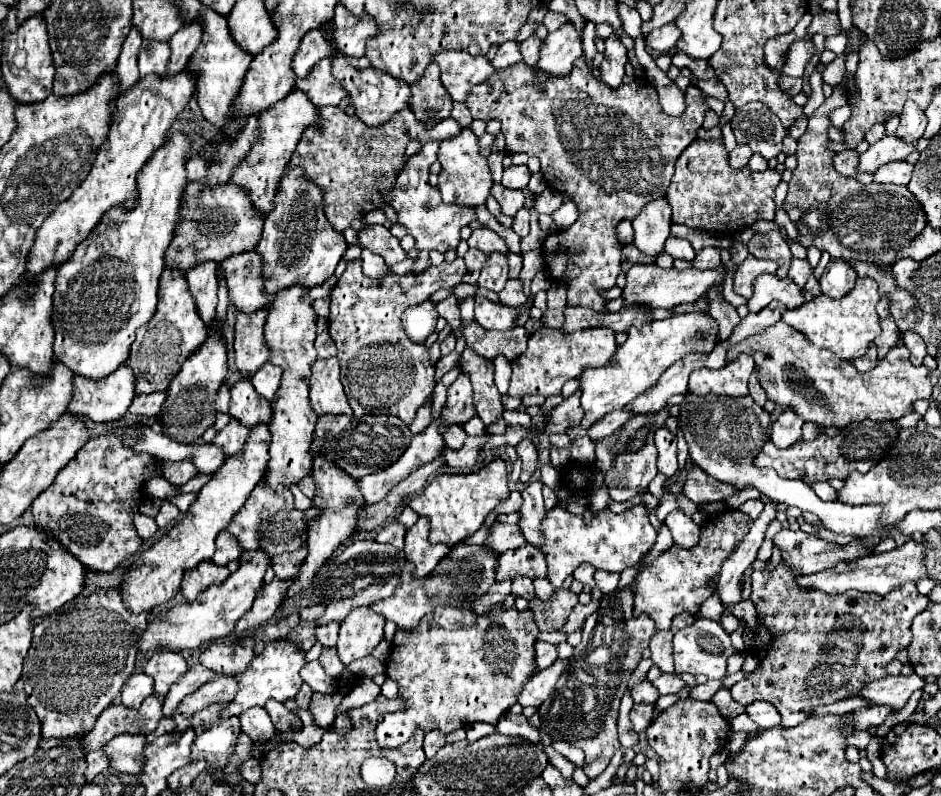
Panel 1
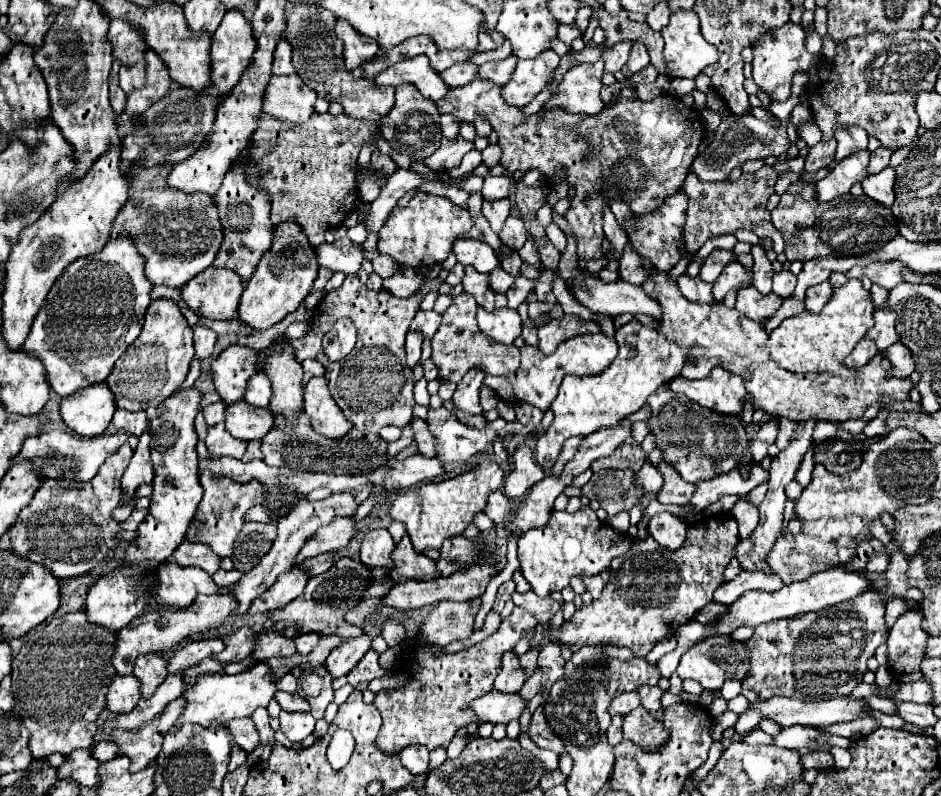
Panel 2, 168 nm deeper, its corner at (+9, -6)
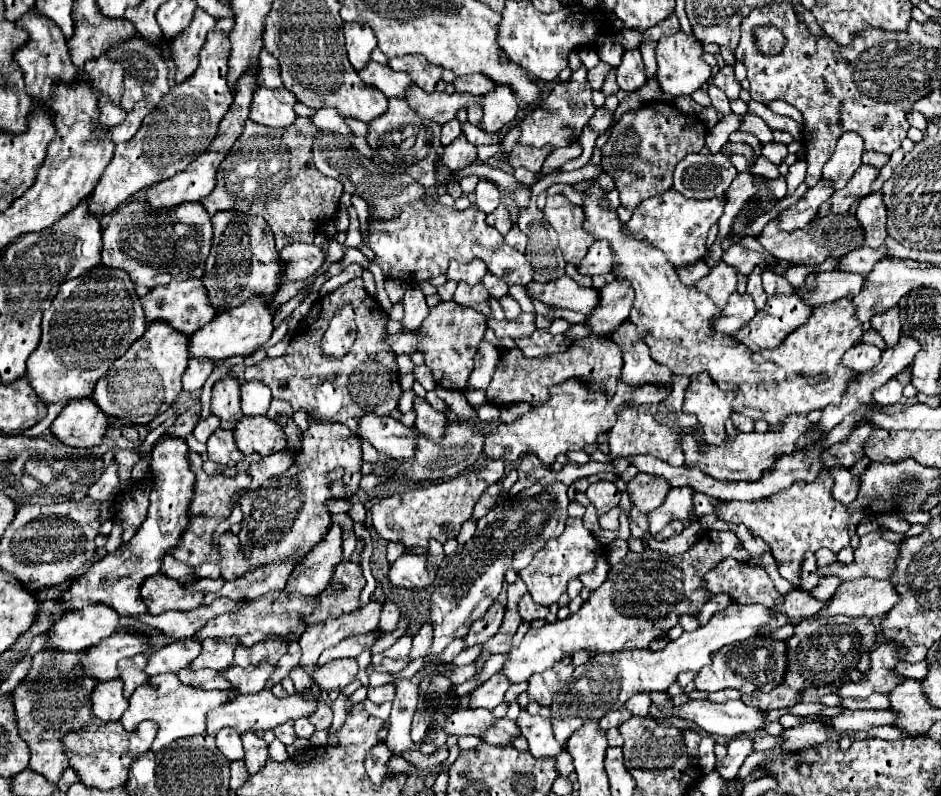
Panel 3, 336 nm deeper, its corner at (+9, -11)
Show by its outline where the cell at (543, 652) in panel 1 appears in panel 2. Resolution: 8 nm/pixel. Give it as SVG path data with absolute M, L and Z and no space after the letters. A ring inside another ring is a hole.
M506 652L502 656L502 668L494 680L494 690L500 692L518 692L520 686L526 682L526 674L520 668L518 656L514 652Z

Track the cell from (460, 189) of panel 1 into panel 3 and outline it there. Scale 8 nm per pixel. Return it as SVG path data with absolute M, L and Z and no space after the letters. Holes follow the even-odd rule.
M460 135L456 141L452 141L448 147L444 147L444 155L438 161L438 167L458 171L474 161L476 161L476 147L470 145L464 135Z

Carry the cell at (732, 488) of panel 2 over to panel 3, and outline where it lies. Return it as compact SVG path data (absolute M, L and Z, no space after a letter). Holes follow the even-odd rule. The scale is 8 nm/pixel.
M676 487L666 495L666 501L652 513L648 513L650 519L650 533L656 535L660 529L666 527L666 523L678 519L678 521L690 521L694 513L694 489L692 487Z

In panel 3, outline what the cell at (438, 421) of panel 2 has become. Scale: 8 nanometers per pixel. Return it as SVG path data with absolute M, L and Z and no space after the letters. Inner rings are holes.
M422 397L414 399L414 411L416 411L416 429L420 431L420 435L428 437L434 443L440 443L444 439L444 429L448 427L448 417L432 409Z

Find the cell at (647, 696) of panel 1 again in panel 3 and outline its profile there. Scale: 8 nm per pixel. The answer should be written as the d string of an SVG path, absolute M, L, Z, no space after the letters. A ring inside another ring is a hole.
M620 709L620 711L610 711L610 713L606 713L602 719L600 719L600 729L604 729L604 731L608 731L610 727L620 727L626 719L630 719L632 715L630 715L630 711L626 711L626 709Z

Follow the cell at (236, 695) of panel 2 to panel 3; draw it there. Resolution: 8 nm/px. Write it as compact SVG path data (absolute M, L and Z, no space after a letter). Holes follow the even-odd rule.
M176 673L168 675L156 675L152 677L152 683L148 687L140 687L140 691L134 691L130 697L130 707L124 711L120 723L124 725L126 731L134 731L134 727L144 721L152 719L158 723L158 735L150 747L150 751L160 751L162 747L170 745L174 739L188 737L188 735L202 735L206 733L206 715L212 709L218 709L230 701L230 695L236 693L236 689L200 689L200 687L190 687L182 685L176 677Z

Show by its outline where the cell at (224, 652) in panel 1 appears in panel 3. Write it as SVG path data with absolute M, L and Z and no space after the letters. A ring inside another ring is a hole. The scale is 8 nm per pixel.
M194 639L174 641L160 651L156 651L148 659L148 675L162 675L162 673L176 673L182 667L188 667L202 651L202 645Z

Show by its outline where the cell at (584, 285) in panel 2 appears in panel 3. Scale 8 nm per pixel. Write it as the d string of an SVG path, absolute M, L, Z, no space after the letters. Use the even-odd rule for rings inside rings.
M568 275L552 281L552 283L532 281L532 283L528 283L526 289L528 289L530 297L536 297L546 305L564 307L570 311L580 311L584 315L592 313L600 305L598 289L582 287L582 285L574 283L574 279L570 279Z

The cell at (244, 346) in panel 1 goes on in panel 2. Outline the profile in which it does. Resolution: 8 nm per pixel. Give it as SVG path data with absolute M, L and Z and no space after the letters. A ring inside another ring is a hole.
M230 346L212 360L212 380L226 406L244 398L246 382L256 374L256 352L246 346Z

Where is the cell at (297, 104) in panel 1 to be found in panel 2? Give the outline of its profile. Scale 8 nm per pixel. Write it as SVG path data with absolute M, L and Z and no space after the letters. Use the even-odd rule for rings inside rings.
M232 166L220 186L220 190L214 196L214 204L220 214L220 224L224 230L224 242L218 250L216 262L212 266L216 268L228 268L244 282L252 278L262 254L266 254L268 246L272 246L272 234L274 226L270 222L270 200L268 194L256 186L250 186L246 182L244 166Z

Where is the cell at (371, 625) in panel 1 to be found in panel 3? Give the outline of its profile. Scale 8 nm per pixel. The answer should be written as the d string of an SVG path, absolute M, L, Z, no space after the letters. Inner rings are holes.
M334 659L332 663L320 667L320 671L314 671L312 677L324 691L330 689L342 691L348 683L356 679L356 673L358 673L356 659Z

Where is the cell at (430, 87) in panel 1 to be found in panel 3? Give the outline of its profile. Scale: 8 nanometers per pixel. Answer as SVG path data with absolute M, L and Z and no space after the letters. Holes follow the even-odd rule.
M392 97L388 101L388 111L380 119L376 119L376 123L368 123L366 141L374 151L374 165L382 167L386 173L406 173L424 187L436 185L434 161L436 151L442 147L440 129L440 123L418 117L404 97Z

